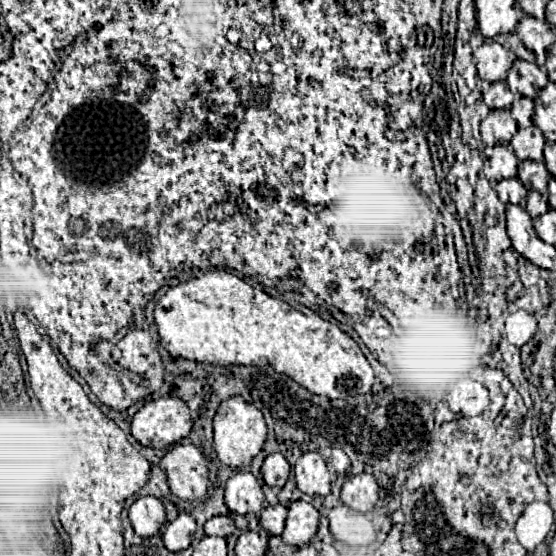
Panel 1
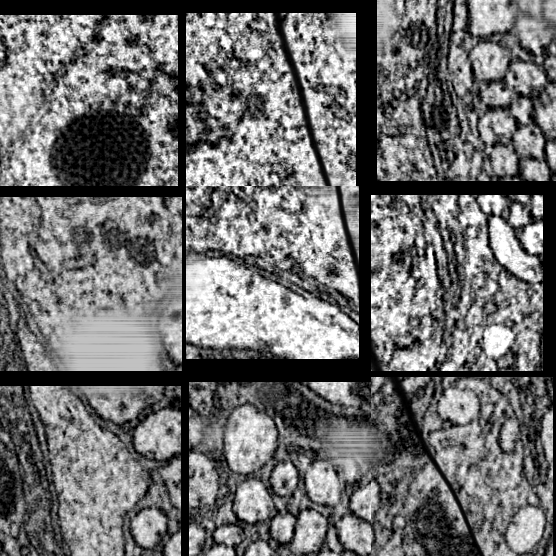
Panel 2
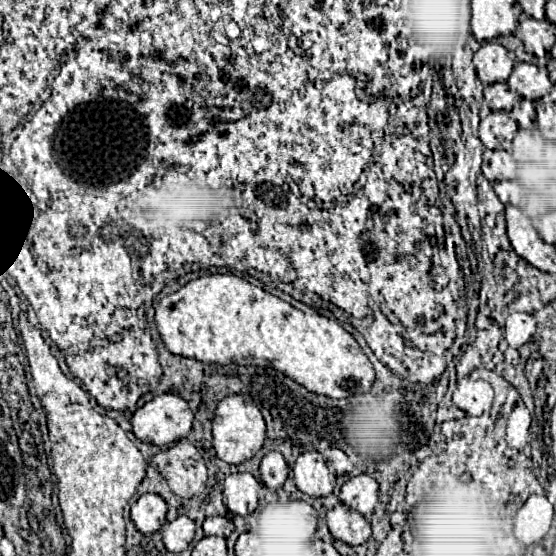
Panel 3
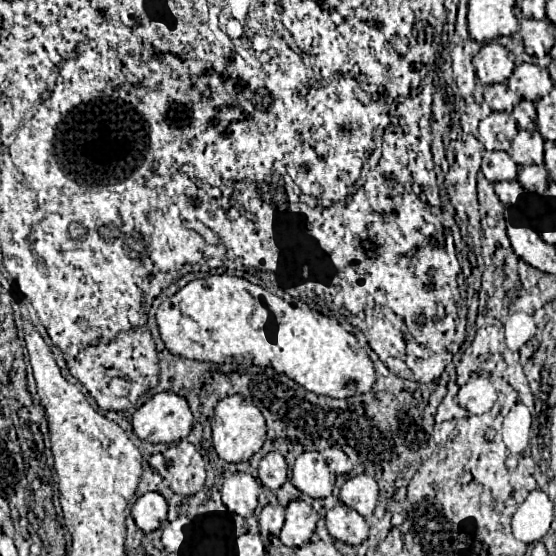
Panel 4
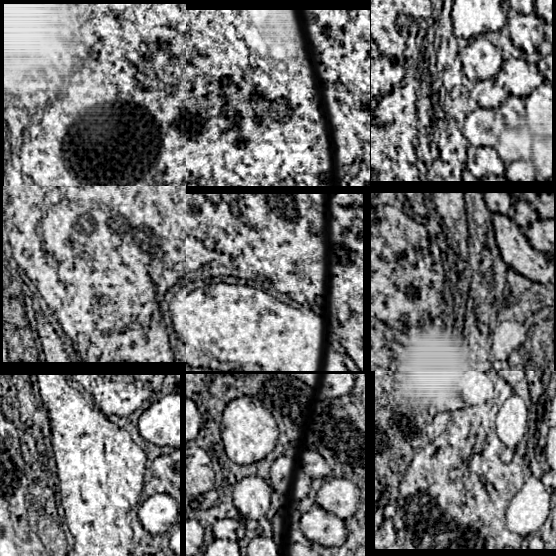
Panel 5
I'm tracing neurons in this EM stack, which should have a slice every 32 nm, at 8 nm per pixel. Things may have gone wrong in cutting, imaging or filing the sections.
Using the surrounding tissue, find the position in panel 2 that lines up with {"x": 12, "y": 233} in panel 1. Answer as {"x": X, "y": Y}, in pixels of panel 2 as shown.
{"x": 15, "y": 242}

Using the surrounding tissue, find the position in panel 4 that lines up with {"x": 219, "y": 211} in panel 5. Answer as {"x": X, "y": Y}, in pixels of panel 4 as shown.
{"x": 217, "y": 203}

